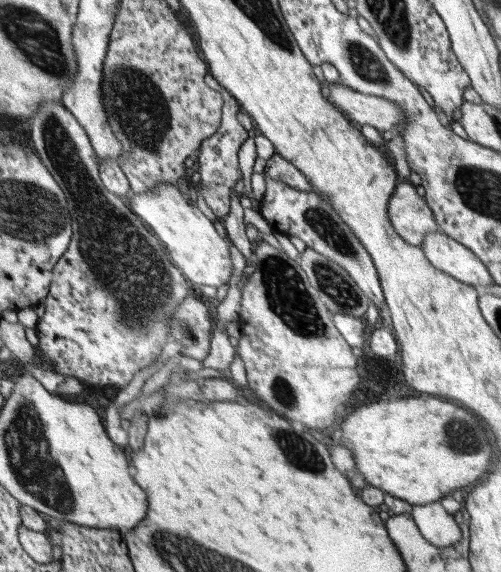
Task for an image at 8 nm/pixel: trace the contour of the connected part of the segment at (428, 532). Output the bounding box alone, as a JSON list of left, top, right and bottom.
[411,501,462,547]

